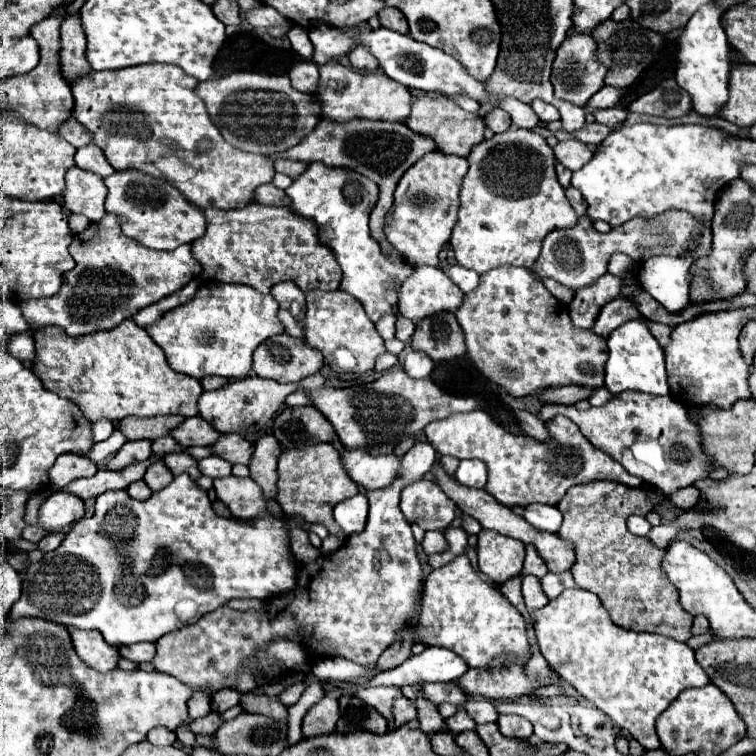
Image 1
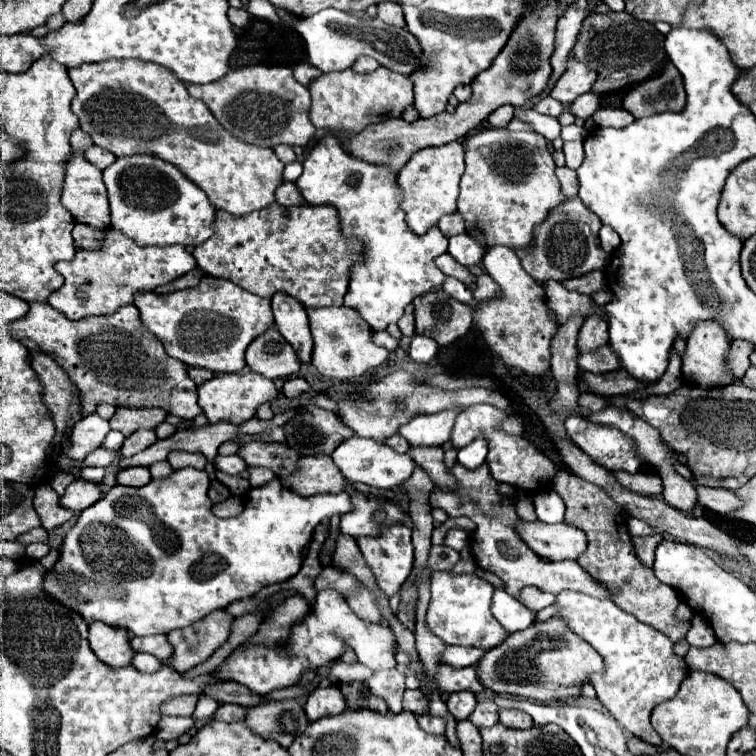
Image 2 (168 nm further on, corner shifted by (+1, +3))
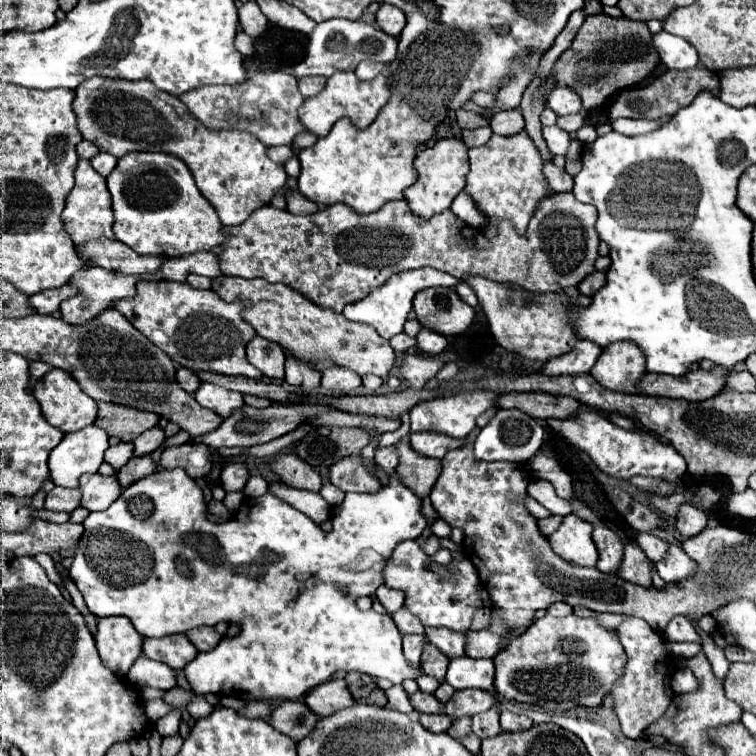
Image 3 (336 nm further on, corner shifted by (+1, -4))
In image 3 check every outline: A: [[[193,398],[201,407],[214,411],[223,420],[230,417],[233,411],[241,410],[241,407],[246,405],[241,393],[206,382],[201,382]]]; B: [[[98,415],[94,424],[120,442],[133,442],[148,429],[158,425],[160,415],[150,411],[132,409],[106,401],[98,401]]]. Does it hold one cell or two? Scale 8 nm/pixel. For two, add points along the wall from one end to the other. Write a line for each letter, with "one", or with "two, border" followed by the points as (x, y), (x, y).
A: one
B: one

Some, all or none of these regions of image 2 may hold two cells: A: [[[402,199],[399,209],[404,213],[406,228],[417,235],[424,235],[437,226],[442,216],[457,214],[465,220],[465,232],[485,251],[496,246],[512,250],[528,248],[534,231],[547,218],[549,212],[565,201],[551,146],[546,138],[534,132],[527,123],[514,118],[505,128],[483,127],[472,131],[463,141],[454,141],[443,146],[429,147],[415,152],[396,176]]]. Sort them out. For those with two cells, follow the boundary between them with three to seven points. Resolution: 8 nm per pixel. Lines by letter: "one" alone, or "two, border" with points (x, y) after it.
A: two, border (463, 141), (464, 168), (459, 180), (457, 210)

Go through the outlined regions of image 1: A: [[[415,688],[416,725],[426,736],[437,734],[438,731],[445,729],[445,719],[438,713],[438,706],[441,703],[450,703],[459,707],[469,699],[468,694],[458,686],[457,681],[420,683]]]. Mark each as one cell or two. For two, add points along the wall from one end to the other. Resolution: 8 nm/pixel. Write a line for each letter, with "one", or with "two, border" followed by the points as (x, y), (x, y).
A: two, border (423, 683), (421, 685), (422, 693), (437, 706)

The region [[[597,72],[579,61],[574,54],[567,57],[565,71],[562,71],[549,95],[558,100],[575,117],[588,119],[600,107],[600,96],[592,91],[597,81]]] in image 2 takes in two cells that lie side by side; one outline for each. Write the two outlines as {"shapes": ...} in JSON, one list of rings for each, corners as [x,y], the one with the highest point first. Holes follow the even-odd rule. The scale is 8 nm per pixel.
{"shapes":[[[[574,54],[567,57],[565,71],[562,71],[549,95],[564,106],[568,106],[586,92],[592,91],[597,81],[597,72],[579,61]]],[[[586,92],[578,96],[572,104],[565,106],[565,110],[575,117],[588,119],[599,109],[599,98],[600,96],[596,92]]]]}

